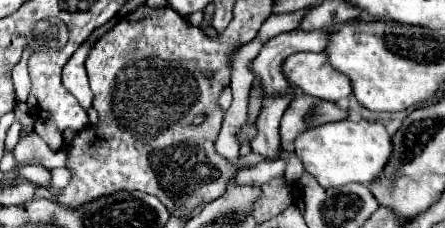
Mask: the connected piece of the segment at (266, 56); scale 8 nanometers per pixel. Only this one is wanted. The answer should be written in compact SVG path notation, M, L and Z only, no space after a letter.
M339 25L315 29L307 33L299 33L297 29L291 33L281 33L277 37L271 37L259 55L251 61L251 71L255 79L261 81L263 99L265 97L277 97L289 93L289 83L281 77L281 63L291 55L299 51L323 51L327 45L327 33L331 29L339 29Z

